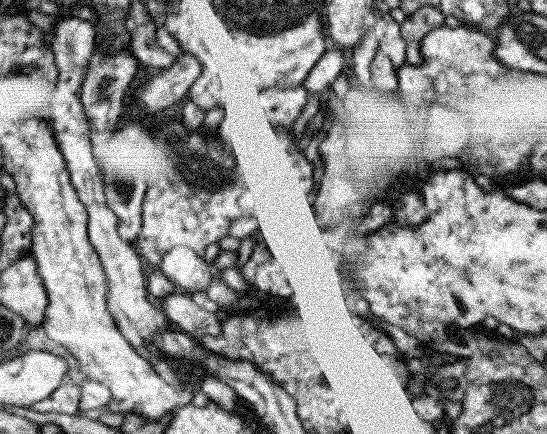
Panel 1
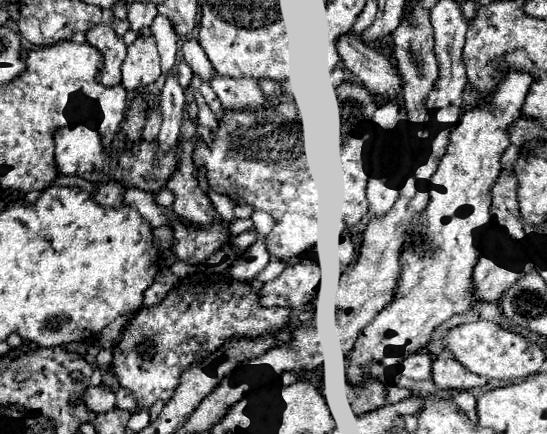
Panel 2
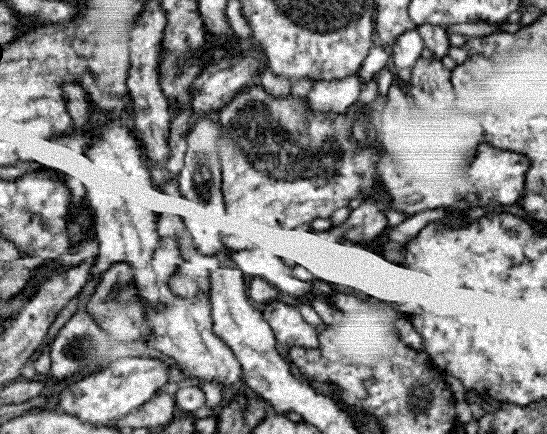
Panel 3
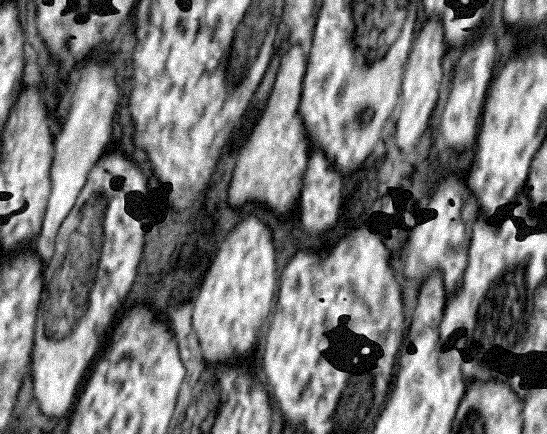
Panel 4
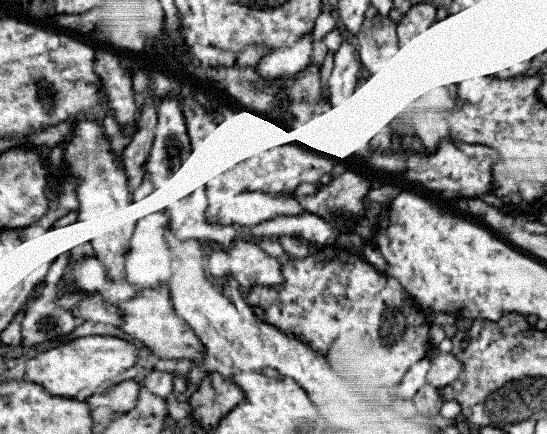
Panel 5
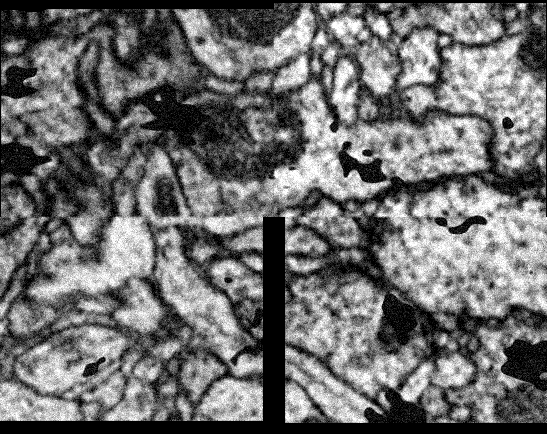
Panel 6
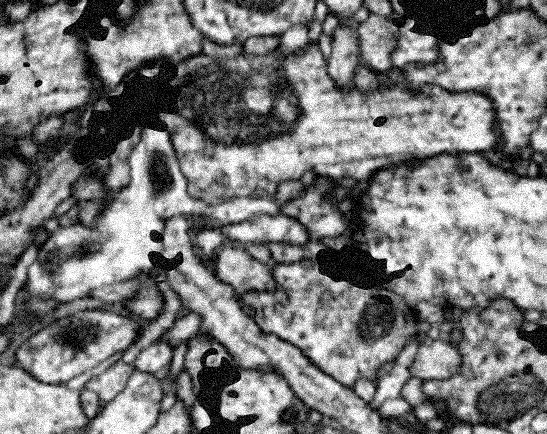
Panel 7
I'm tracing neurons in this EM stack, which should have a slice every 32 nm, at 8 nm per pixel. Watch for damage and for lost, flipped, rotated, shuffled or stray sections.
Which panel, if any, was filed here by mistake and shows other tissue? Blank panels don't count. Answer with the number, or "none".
4

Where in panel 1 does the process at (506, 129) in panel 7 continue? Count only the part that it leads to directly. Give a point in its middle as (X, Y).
(459, 72)

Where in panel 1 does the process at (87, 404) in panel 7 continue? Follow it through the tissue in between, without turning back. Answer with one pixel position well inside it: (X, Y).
(49, 432)

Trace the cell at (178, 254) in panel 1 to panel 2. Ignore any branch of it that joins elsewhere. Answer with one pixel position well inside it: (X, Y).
(294, 234)

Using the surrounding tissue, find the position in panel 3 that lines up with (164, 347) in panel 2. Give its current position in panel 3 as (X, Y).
(402, 395)

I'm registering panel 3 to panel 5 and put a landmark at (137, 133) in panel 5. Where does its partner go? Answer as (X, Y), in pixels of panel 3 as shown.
(166, 155)

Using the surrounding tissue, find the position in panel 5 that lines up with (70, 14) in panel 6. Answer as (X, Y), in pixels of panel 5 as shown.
(77, 9)

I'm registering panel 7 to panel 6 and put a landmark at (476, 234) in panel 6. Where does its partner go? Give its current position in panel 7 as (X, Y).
(460, 224)

